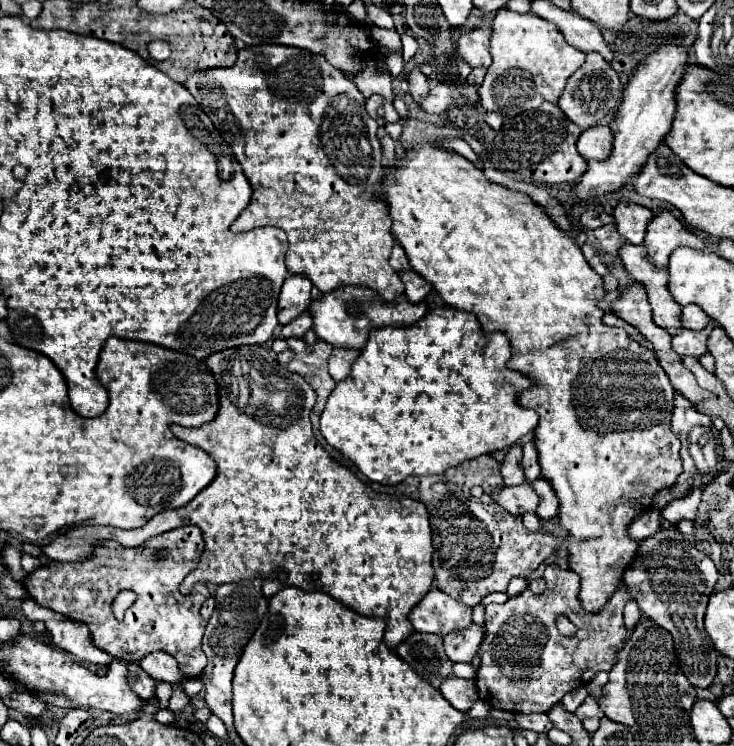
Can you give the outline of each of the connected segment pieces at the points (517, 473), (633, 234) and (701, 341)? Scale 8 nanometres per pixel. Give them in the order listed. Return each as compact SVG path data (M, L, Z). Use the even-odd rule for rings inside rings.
M515 444L509 448L505 460L501 462L501 476L507 486L517 486L527 482L523 478L523 468L521 468L521 446Z
M617 204L613 210L613 218L619 234L627 238L631 244L643 242L645 228L651 222L651 216L655 214L639 204Z
M705 326L699 332L693 330L681 330L677 336L673 336L673 350L679 356L695 356L707 352L707 336L711 334L711 326Z

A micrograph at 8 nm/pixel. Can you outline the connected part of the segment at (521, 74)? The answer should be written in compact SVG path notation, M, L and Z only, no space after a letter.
M499 10L493 20L491 36L493 64L487 68L485 80L479 88L481 104L487 112L515 116L525 110L535 110L541 102L557 102L567 78L585 62L585 54L567 44L563 34L547 20L527 12Z

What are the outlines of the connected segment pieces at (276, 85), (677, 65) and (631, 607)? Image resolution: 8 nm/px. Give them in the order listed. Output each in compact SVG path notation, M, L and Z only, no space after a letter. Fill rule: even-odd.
M247 46L243 50L239 50L237 54L237 62L231 68L207 68L207 70L197 70L187 78L187 90L193 94L193 98L197 100L197 104L203 108L203 112L211 118L211 122L215 124L215 128L219 130L221 138L231 146L235 158L239 160L239 164L243 166L243 172L253 188L253 196L249 206L239 214L239 218L231 224L231 230L235 234L239 232L249 232L253 228L259 226L277 226L283 228L289 236L289 250L287 250L287 270L291 274L301 274L307 276L313 286L317 286L323 294L339 288L339 286L367 286L375 292L379 292L387 302L395 302L397 296L401 296L405 292L405 286L401 282L401 278L397 276L397 272L389 266L389 254L391 248L395 244L393 234L391 234L391 216L389 216L389 206L387 202L381 198L381 184L383 184L383 148L379 144L377 138L377 122L367 114L365 110L365 96L357 90L355 82L351 78L347 78L341 70L335 70L335 66L331 66L323 56L313 56L313 64L309 64L309 70L285 70L285 68L259 68L257 62L257 54L255 48Z
M675 44L661 46L653 54L649 54L631 74L617 116L611 122L613 132L613 148L609 158L605 160L587 160L587 172L579 182L573 184L573 192L579 198L599 198L609 192L617 192L625 186L625 182L643 168L643 162L649 154L663 142L667 130L671 130L671 122L675 116L675 98L673 90L679 84L685 66L689 62L689 50L679 48Z
M629 600L627 604L625 604L625 626L627 626L627 630L631 632L633 628L635 628L635 624L637 624L637 620L641 618L641 610L639 610L639 606L637 606L637 602L635 600Z

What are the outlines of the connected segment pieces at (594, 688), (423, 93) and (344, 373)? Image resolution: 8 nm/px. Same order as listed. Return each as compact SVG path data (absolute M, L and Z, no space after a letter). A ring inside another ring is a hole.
M599 672L599 674L587 684L587 692L593 694L595 698L599 698L599 696L601 696L601 688L605 686L607 680L609 680L609 672Z
M411 68L407 72L407 80L409 80L409 94L415 102L421 102L423 98L429 96L429 78L421 74L417 68Z
M335 346L333 352L331 352L331 358L329 358L329 374L331 374L337 382L341 382L343 378L349 376L351 364L357 360L357 356L359 356L357 350Z

